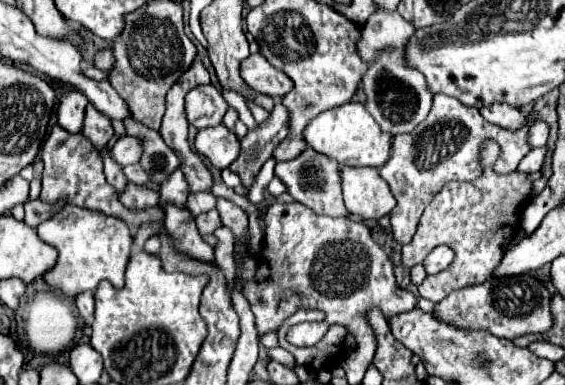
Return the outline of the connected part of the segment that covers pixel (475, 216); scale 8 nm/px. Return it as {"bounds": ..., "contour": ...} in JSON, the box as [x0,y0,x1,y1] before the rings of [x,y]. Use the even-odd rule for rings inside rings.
{"bounds":[401,171,531,303],"contour":[[[489,171],[469,183],[447,183],[425,207],[411,243],[403,245],[401,249],[401,265],[405,269],[421,263],[425,255],[437,245],[449,245],[455,251],[456,260],[447,269],[427,276],[418,286],[420,297],[438,303],[459,287],[491,279],[503,257],[501,243],[519,231],[521,207],[525,201],[529,201],[529,191],[531,181],[525,173],[517,171],[509,175],[497,175],[495,171]]]}

